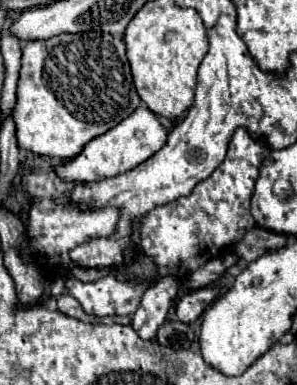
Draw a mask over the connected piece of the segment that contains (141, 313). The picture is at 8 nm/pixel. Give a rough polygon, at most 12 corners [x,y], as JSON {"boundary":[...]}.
{"boundary":[[166,275],[142,295],[132,327],[156,337],[178,295],[180,281]]}

